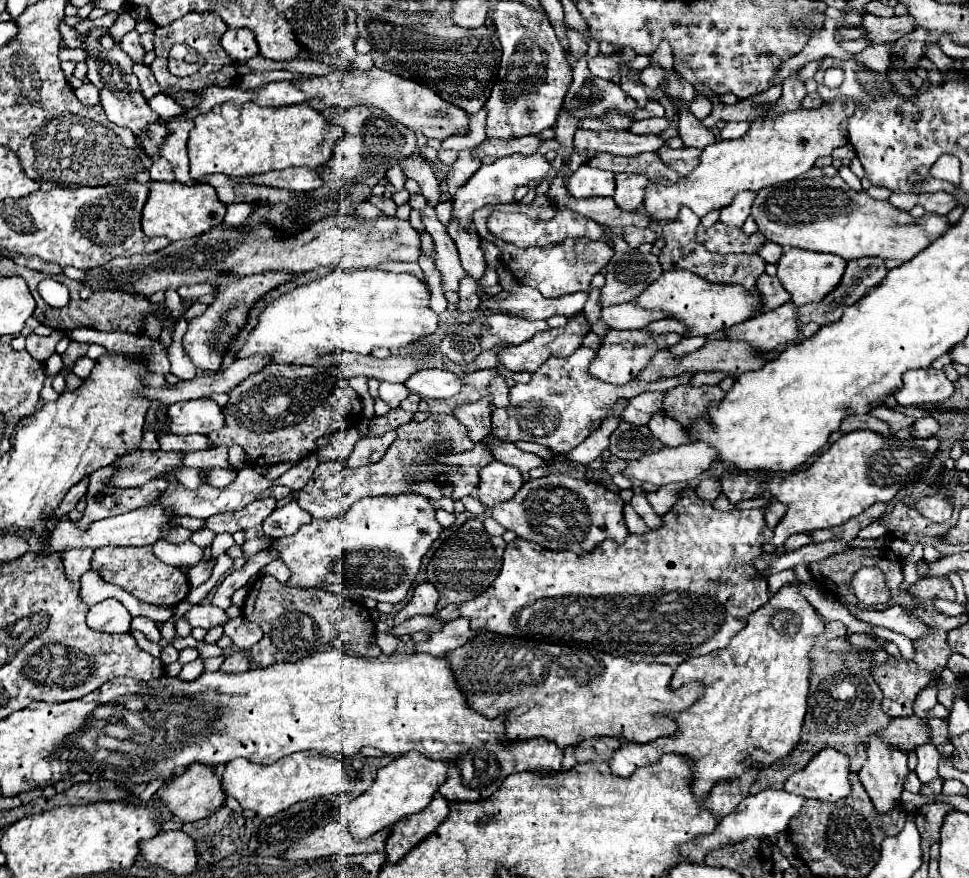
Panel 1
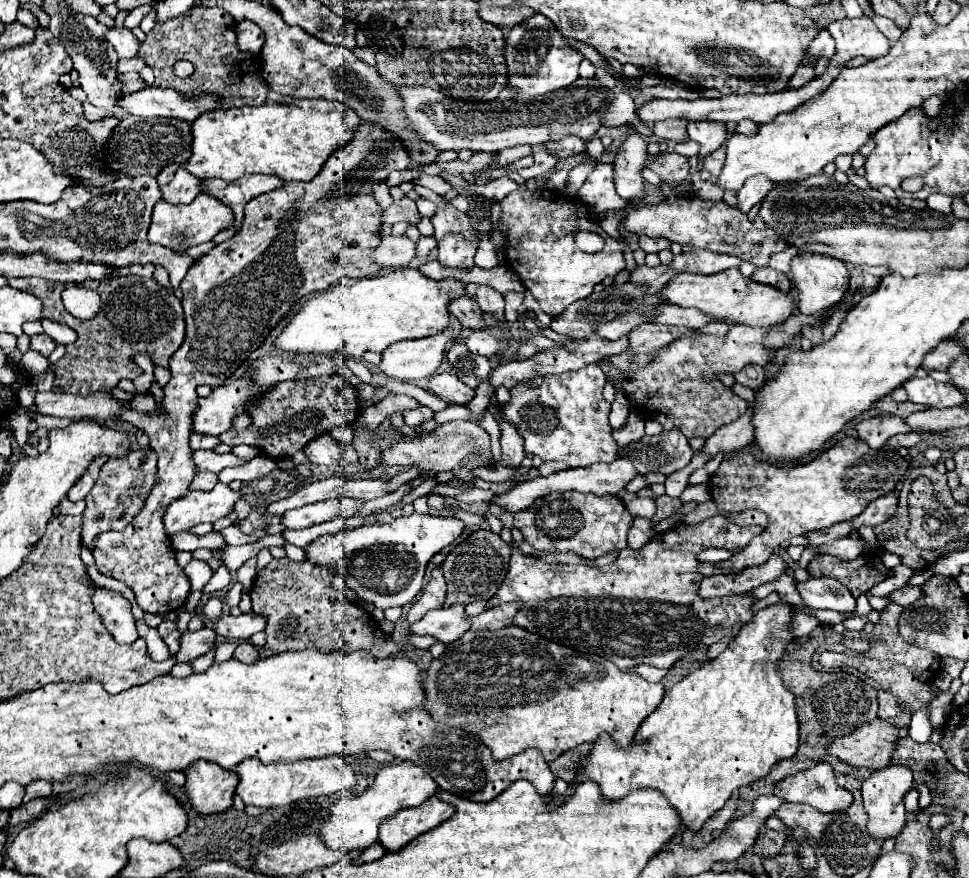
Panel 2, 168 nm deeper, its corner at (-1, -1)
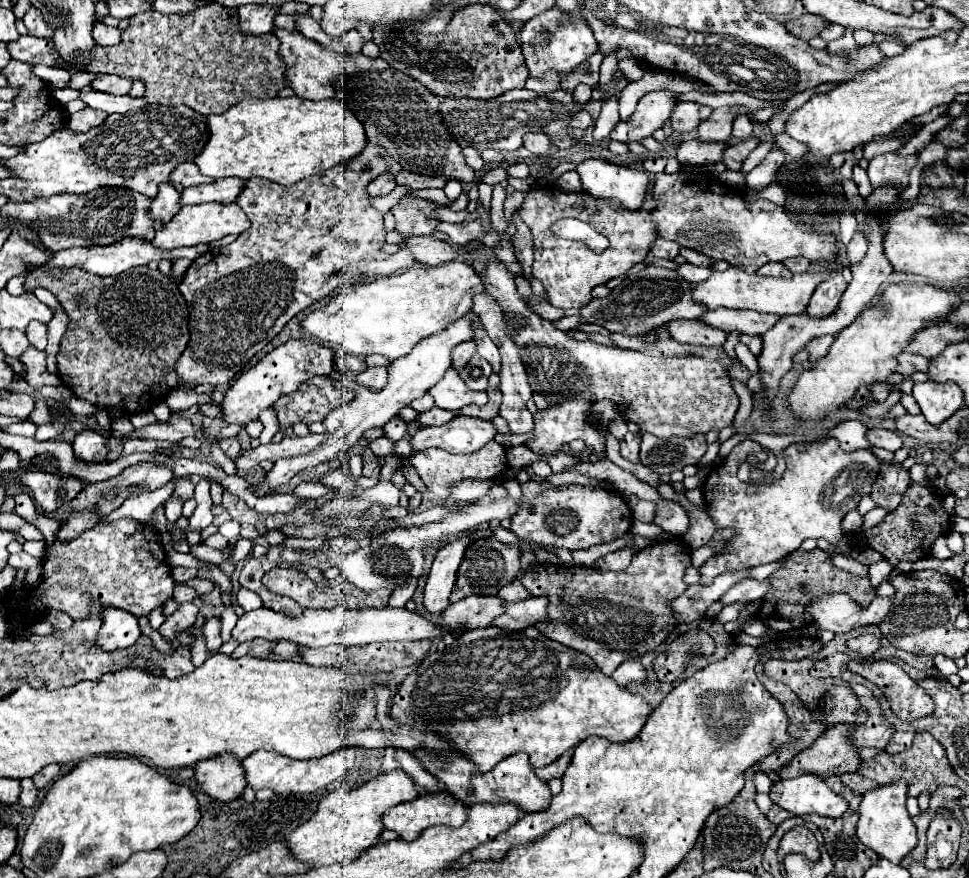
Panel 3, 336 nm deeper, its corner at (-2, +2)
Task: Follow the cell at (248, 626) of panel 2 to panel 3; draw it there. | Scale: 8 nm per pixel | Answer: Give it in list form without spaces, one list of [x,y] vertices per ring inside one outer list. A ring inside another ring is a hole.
[[[265,607],[243,613],[233,629],[233,639],[237,643],[251,641],[255,637],[267,639],[267,641],[291,641],[295,645],[305,647],[327,647],[327,645],[367,645],[373,641],[415,641],[415,639],[435,639],[439,637],[443,627],[439,623],[429,621],[423,617],[423,613],[409,611],[409,609],[393,609],[393,607],[381,607],[381,609],[347,609],[347,607],[335,607],[335,609],[303,609],[299,617],[289,617],[285,613],[269,611]]]

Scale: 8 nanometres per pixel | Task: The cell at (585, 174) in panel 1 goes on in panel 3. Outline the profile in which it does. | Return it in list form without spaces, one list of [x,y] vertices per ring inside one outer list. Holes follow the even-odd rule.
[[[585,159],[577,165],[583,181],[583,191],[593,197],[617,197],[627,209],[637,209],[651,181],[643,169],[613,165],[605,159]]]

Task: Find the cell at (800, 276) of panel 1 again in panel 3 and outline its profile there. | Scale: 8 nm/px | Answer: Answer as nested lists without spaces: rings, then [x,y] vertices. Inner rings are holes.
[[[829,273],[829,279],[823,281],[819,289],[813,293],[807,307],[807,315],[819,319],[819,317],[829,317],[831,313],[835,313],[845,287],[847,283],[841,273]]]

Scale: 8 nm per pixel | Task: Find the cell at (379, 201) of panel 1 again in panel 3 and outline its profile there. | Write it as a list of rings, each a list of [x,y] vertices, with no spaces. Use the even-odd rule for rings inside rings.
[[[385,173],[385,175],[381,175],[381,177],[375,177],[369,185],[367,185],[367,193],[371,195],[371,197],[377,197],[377,195],[389,195],[393,189],[395,189],[395,177],[393,175],[389,175],[389,173]]]

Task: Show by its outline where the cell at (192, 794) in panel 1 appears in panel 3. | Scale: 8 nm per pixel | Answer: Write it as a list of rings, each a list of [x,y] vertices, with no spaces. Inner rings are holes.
[[[219,753],[213,759],[199,761],[195,765],[195,781],[217,801],[233,801],[241,797],[247,785],[245,769],[233,753]]]

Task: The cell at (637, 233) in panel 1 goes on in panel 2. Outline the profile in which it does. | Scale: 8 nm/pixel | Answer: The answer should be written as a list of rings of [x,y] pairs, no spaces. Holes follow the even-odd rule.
[[[640,236],[638,246],[648,254],[648,252],[660,252],[664,248],[670,248],[670,242],[666,238],[650,238],[650,236]]]

